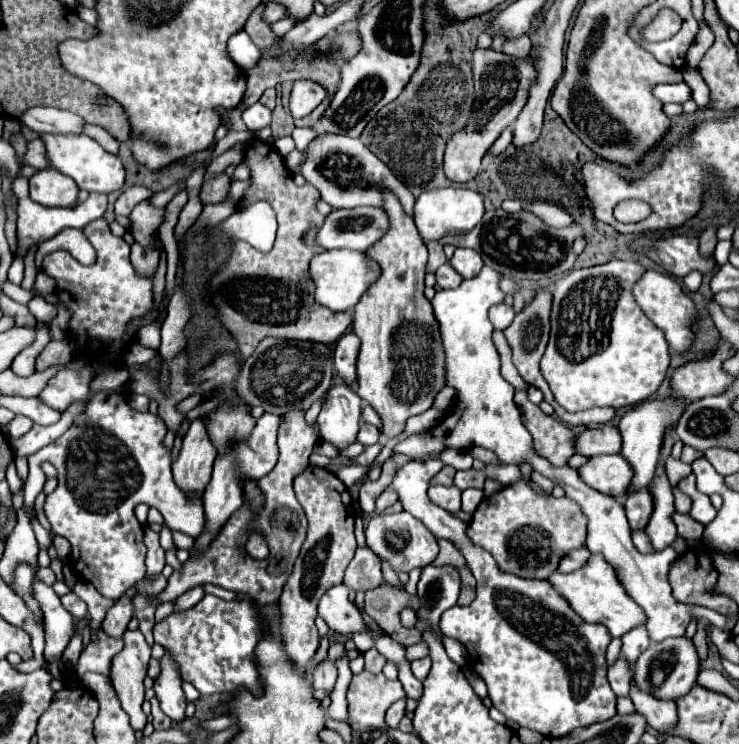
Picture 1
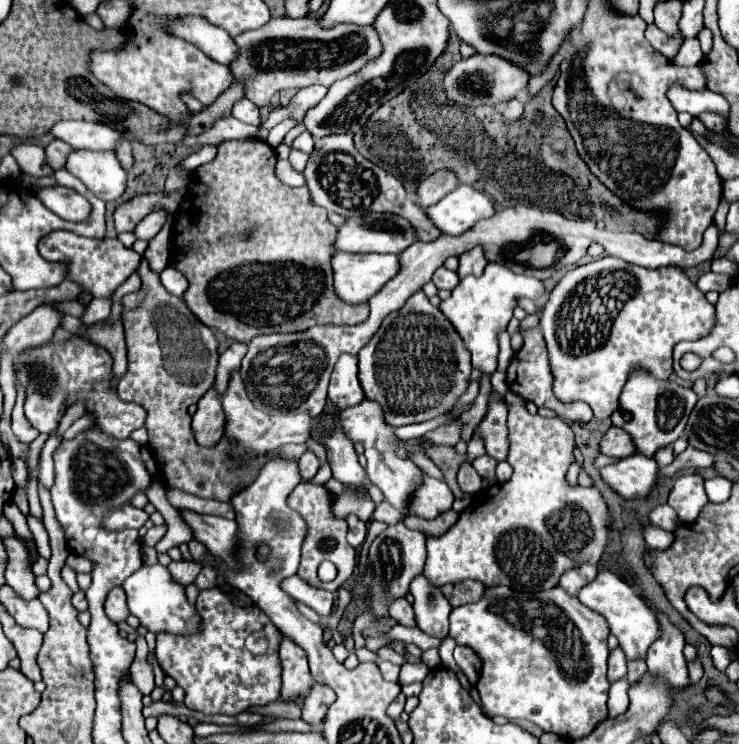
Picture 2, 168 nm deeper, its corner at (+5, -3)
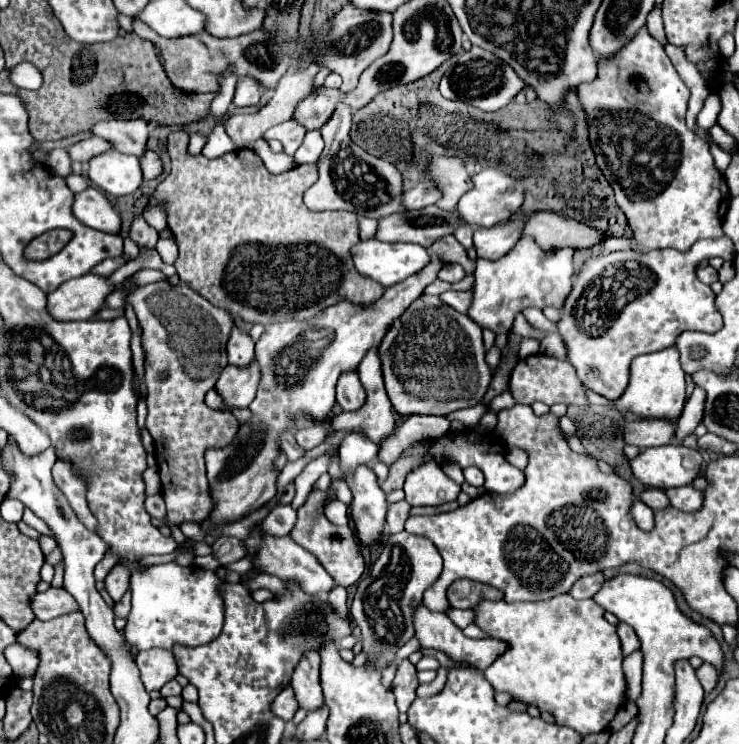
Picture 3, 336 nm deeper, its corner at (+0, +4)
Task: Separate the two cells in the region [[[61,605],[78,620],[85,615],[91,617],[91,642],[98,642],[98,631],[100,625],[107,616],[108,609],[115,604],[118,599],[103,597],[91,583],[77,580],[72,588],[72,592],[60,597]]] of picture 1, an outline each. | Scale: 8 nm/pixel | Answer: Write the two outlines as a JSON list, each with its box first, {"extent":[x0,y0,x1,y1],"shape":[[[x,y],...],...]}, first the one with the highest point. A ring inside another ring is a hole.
[{"extent":[72,579,118,643],"shape":[[[80,579],[73,586],[72,593],[75,593],[87,605],[88,615],[91,617],[91,642],[97,643],[100,625],[107,616],[108,609],[111,609],[118,599],[103,597],[91,583]]]},{"extent":[60,593,88,620],"shape":[[[68,593],[60,597],[61,605],[67,609],[67,611],[78,620],[83,619],[85,615],[88,615],[88,608],[85,602],[82,599],[77,597],[75,593]]]}]

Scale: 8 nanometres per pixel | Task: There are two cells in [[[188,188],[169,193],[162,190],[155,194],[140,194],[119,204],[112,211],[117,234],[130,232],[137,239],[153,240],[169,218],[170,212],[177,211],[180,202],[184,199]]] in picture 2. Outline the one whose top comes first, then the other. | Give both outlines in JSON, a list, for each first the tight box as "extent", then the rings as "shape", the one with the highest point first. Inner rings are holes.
[{"extent":[111,188,188,234],"shape":[[[182,188],[172,193],[165,190],[155,194],[138,193],[132,200],[119,204],[111,212],[117,234],[134,232],[136,225],[154,208],[163,207],[169,212],[177,211],[177,207],[180,206],[187,191],[188,188]]]},{"extent":[133,207,170,240],"shape":[[[163,207],[154,208],[152,212],[149,212],[149,214],[136,225],[133,234],[140,240],[153,240],[161,227],[168,221],[169,213],[170,212]]]}]

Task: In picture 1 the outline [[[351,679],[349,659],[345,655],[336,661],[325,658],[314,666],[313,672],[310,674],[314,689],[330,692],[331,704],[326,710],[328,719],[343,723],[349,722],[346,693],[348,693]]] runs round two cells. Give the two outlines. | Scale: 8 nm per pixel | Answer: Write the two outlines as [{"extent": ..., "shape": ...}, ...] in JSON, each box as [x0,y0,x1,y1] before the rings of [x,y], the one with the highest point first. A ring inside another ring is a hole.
[{"extent":[326,655,352,723],"shape":[[[344,655],[335,661],[335,666],[338,669],[338,678],[333,690],[330,692],[331,704],[326,710],[326,717],[333,719],[333,721],[348,723],[349,712],[346,693],[348,693],[349,684],[352,679],[349,659]]]},{"extent":[310,658,338,692],"shape":[[[325,658],[318,662],[318,665],[314,666],[312,674],[310,674],[310,680],[314,689],[323,689],[331,692],[338,678],[338,669],[335,666],[334,660]]]}]

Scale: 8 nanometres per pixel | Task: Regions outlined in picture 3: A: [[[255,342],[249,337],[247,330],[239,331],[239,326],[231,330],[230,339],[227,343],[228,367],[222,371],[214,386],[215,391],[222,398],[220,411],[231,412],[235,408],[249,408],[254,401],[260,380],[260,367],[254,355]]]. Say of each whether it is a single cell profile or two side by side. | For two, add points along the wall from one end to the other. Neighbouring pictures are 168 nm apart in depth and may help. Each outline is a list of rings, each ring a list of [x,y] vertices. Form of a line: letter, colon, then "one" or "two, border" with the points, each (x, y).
A: two, border (254, 360), (244, 368), (239, 368), (236, 365), (228, 366)

